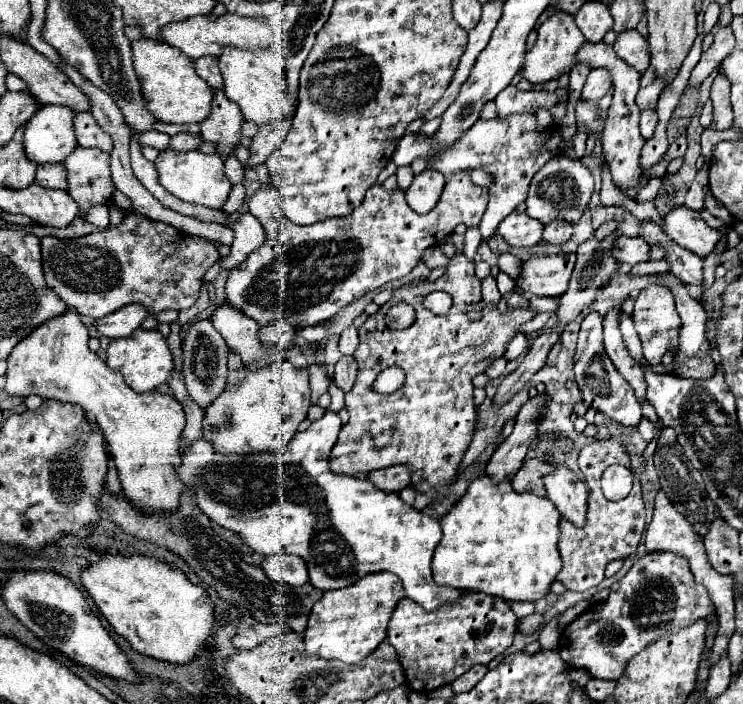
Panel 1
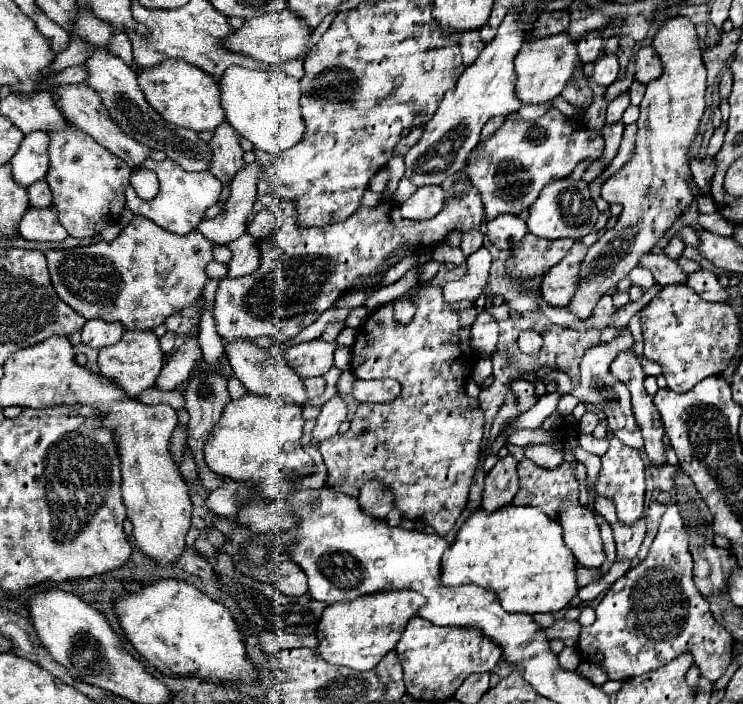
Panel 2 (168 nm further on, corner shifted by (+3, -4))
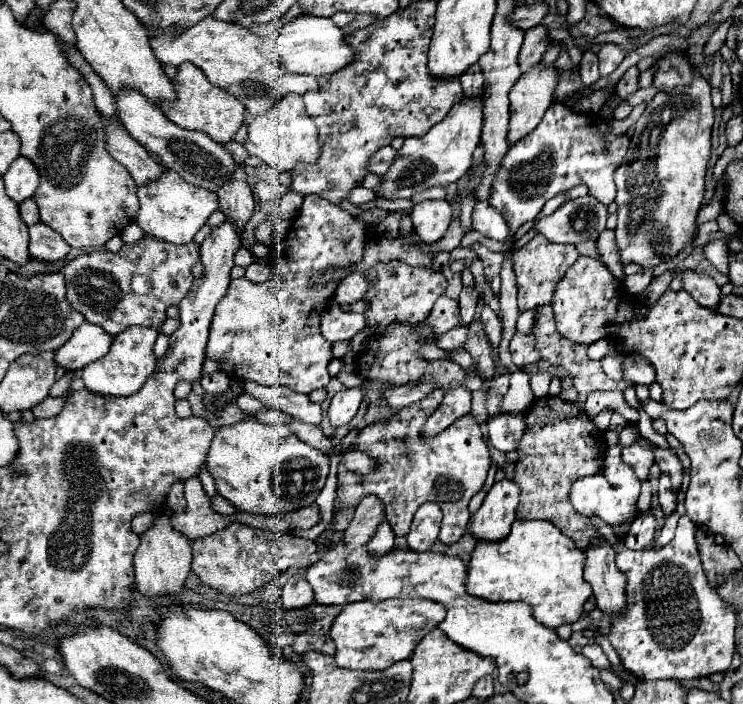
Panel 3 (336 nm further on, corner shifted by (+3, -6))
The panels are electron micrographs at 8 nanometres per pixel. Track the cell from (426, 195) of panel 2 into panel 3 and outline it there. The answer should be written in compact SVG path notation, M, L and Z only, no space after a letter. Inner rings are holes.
M447 200L421 202L409 214L413 218L415 232L421 236L425 244L439 242L453 220L453 210Z

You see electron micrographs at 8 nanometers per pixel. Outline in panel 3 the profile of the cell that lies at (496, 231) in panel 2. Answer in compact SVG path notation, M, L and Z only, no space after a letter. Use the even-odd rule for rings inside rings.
M477 200L471 220L473 220L473 230L481 232L483 236L499 240L499 242L509 240L509 226L507 226L505 218L497 210L493 210L493 206L489 202Z

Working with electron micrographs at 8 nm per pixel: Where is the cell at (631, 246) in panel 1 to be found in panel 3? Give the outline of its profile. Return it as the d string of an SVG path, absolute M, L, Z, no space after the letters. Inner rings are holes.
M681 272L683 288L701 304L709 306L711 310L717 310L717 302L721 302L721 290L715 284L715 280L701 272Z

